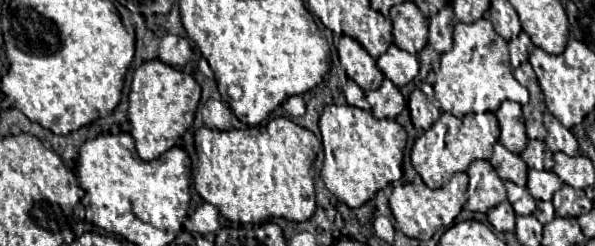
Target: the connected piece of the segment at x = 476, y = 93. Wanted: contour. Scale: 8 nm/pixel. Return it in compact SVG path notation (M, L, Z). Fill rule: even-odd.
M480 18L472 24L456 24L454 48L442 54L434 92L440 108L456 118L464 118L470 112L496 112L504 100L528 104L528 90L520 86L513 76L508 44L494 32L492 22L486 18Z

